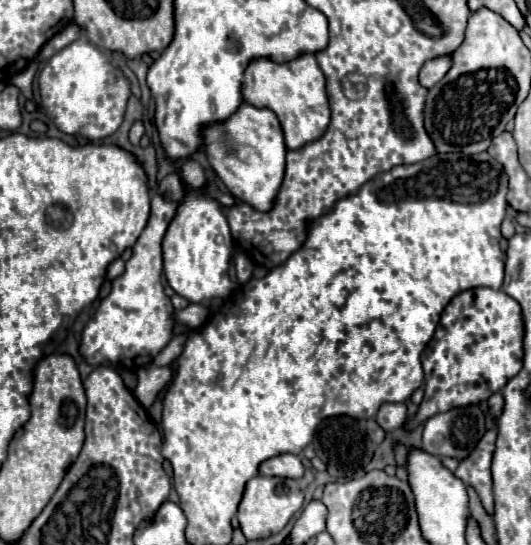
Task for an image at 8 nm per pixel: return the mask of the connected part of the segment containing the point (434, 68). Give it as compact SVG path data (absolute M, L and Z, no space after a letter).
M440 56L440 58L434 58L434 60L428 60L420 74L418 74L418 82L424 86L424 88L432 88L450 68L450 56Z

